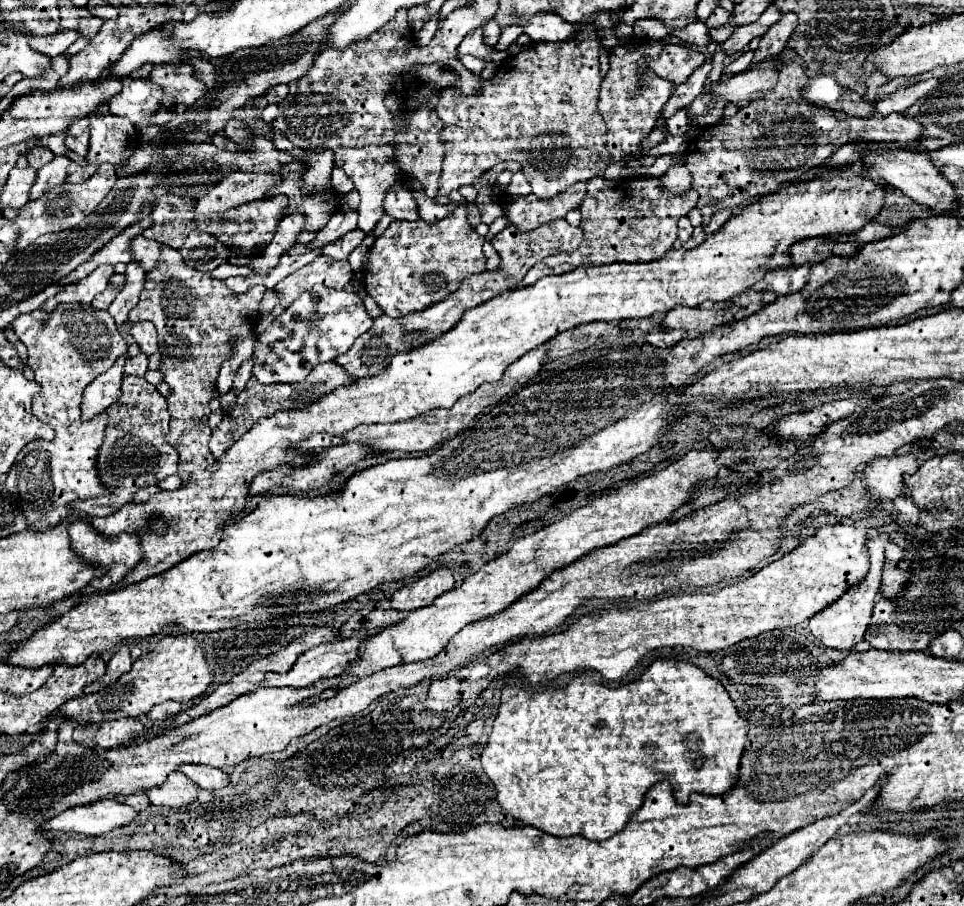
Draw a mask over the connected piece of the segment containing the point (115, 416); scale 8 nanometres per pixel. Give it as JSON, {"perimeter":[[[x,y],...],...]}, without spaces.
{"perimeter":[[[125,376],[121,386],[121,398],[107,408],[109,424],[103,446],[99,448],[99,472],[107,482],[111,494],[87,502],[77,502],[75,508],[89,516],[111,516],[121,506],[133,502],[137,490],[145,486],[157,486],[163,478],[177,474],[179,454],[175,446],[165,440],[169,428],[169,412],[165,398],[145,378]]]}

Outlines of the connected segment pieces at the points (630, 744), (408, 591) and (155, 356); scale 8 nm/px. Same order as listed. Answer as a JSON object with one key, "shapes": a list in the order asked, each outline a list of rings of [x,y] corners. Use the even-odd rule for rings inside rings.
{"shapes":[[[[655,660],[639,680],[621,686],[621,688],[605,688],[597,684],[592,678],[581,674],[575,680],[561,688],[561,690],[547,690],[547,692],[531,692],[531,690],[521,690],[517,686],[505,686],[501,694],[501,706],[499,714],[493,722],[493,732],[489,736],[489,744],[481,754],[483,770],[489,776],[489,780],[497,788],[497,802],[501,810],[505,810],[513,820],[523,822],[523,826],[533,826],[539,828],[547,834],[565,838],[565,836],[585,836],[589,840],[607,840],[615,836],[623,826],[627,826],[629,818],[643,806],[645,794],[649,792],[651,786],[655,786],[661,780],[669,780],[673,792],[679,792],[681,796],[675,796],[679,804],[687,804],[691,794],[707,794],[707,796],[723,796],[731,792],[737,782],[739,782],[739,764],[741,756],[747,750],[749,742],[749,726],[747,722],[737,714],[737,708],[733,706],[733,700],[729,694],[723,690],[723,686],[713,680],[711,676],[703,674],[703,670],[695,668],[693,664],[687,662],[677,662],[677,660]],[[703,758],[703,766],[697,768],[697,760]]],[[[437,568],[425,578],[419,578],[409,586],[399,588],[391,596],[391,608],[399,612],[411,612],[411,610],[429,606],[437,596],[441,596],[443,592],[449,592],[453,588],[453,582],[455,580],[447,568]]],[[[141,322],[141,324],[135,324],[131,328],[131,334],[133,334],[135,342],[141,346],[141,350],[149,356],[149,368],[159,370],[159,366],[161,366],[161,352],[159,352],[159,346],[157,346],[155,326],[151,326],[151,322]]]]}

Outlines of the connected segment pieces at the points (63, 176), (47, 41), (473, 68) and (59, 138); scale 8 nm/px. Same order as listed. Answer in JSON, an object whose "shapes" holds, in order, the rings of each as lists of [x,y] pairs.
{"shapes":[[[[55,156],[49,164],[45,164],[43,168],[39,168],[35,186],[31,188],[31,200],[39,198],[39,194],[43,194],[45,190],[49,190],[51,186],[63,184],[67,180],[67,166],[69,164],[71,164],[71,160],[67,156]]],[[[61,30],[61,32],[57,32],[57,34],[53,34],[53,36],[35,36],[35,38],[29,38],[29,42],[31,42],[31,48],[33,50],[39,50],[39,52],[43,52],[43,54],[47,54],[47,56],[59,56],[59,54],[63,54],[77,38],[79,38],[81,34],[77,32],[77,30]]],[[[465,55],[460,58],[462,64],[475,75],[480,75],[486,65],[483,59],[478,59],[472,55]]],[[[57,134],[55,138],[47,138],[47,148],[53,152],[53,154],[65,154],[67,148],[65,148],[65,134]]]]}

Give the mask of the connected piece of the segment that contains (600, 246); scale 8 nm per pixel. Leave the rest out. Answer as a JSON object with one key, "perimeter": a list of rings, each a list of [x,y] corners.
{"perimeter":[[[591,178],[587,182],[587,196],[579,206],[585,236],[579,252],[587,258],[589,266],[659,260],[677,240],[679,216],[687,216],[695,204],[695,190],[689,190],[685,196],[675,196],[661,186],[661,178],[627,178],[619,188],[609,188],[603,178]]]}

